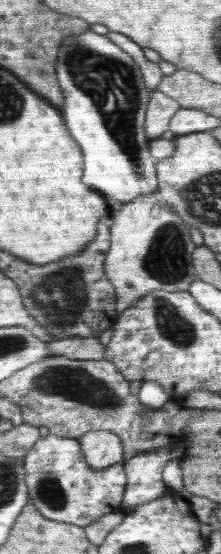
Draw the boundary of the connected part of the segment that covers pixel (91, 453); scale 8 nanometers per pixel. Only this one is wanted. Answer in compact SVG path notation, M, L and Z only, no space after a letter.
M89 431L78 441L90 468L100 470L124 461L122 440L113 431Z

